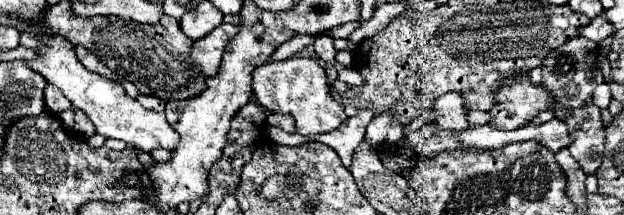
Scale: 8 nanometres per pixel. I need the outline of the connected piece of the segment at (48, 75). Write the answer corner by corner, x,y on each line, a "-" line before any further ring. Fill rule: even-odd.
32,33
32,35
44,43
44,49
38,51
40,59
26,61
26,63
34,71
38,71
48,83
54,83
70,99
70,103
74,107
82,109
88,115
88,119
94,123
98,135
110,137
110,139
120,139
120,141
128,143
128,147
136,147
138,151
146,151
146,153
154,151
158,147
168,149
168,151
174,151
178,147
178,133
166,121
164,113
144,109
136,99
126,95
126,91
120,83
114,83
102,75
88,71
76,59
74,47
68,41
64,41
62,37
50,35
50,33

